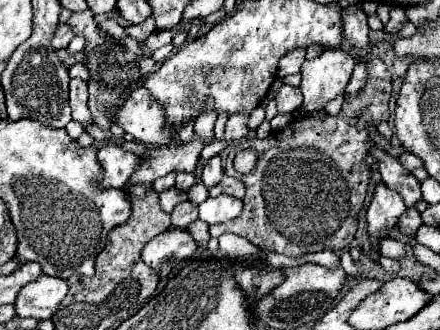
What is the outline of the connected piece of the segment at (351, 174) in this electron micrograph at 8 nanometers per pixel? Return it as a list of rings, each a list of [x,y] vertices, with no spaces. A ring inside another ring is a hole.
[[[374,57],[368,63],[366,89],[358,95],[350,95],[336,117],[304,117],[302,121],[292,121],[278,133],[270,133],[266,139],[242,139],[234,145],[224,161],[224,173],[246,185],[244,211],[228,223],[212,225],[210,237],[218,239],[222,233],[234,233],[258,245],[262,251],[274,251],[288,257],[348,247],[358,227],[358,211],[362,209],[370,179],[370,167],[364,159],[374,141],[368,137],[366,125],[378,125],[388,119],[390,93],[390,73],[386,65]],[[352,117],[358,117],[360,121],[350,125]],[[246,147],[258,151],[258,163],[252,173],[240,175],[234,169],[232,159]]]

